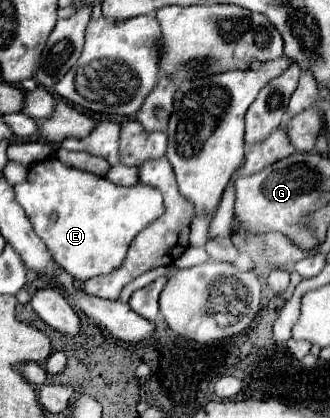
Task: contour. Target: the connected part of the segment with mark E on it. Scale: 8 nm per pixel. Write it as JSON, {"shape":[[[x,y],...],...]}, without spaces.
{"shape":[[[47,158],[43,162],[37,162],[31,166],[29,176],[25,182],[17,184],[17,194],[75,194],[75,212],[65,206],[65,210],[59,210],[59,220],[51,222],[51,214],[47,210],[41,210],[39,214],[33,210],[29,218],[33,224],[33,230],[45,240],[53,260],[69,272],[75,280],[85,282],[99,274],[111,274],[121,266],[125,260],[125,254],[133,242],[133,238],[151,222],[155,222],[163,212],[163,198],[161,192],[153,186],[135,184],[129,188],[117,186],[109,182],[107,178],[81,172],[77,168],[61,164],[57,158]]]}

